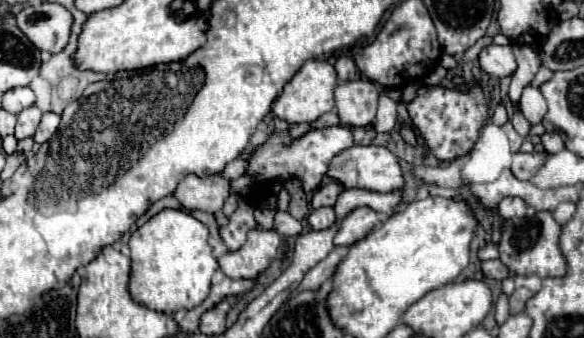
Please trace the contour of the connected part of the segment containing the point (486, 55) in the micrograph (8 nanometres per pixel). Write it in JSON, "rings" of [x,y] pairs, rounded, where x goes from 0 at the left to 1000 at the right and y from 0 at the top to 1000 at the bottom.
{"rings":[[[858,133],[830,139],[820,157],[820,192],[830,216],[844,228],[868,228],[885,204],[875,139],[858,139]]]}

